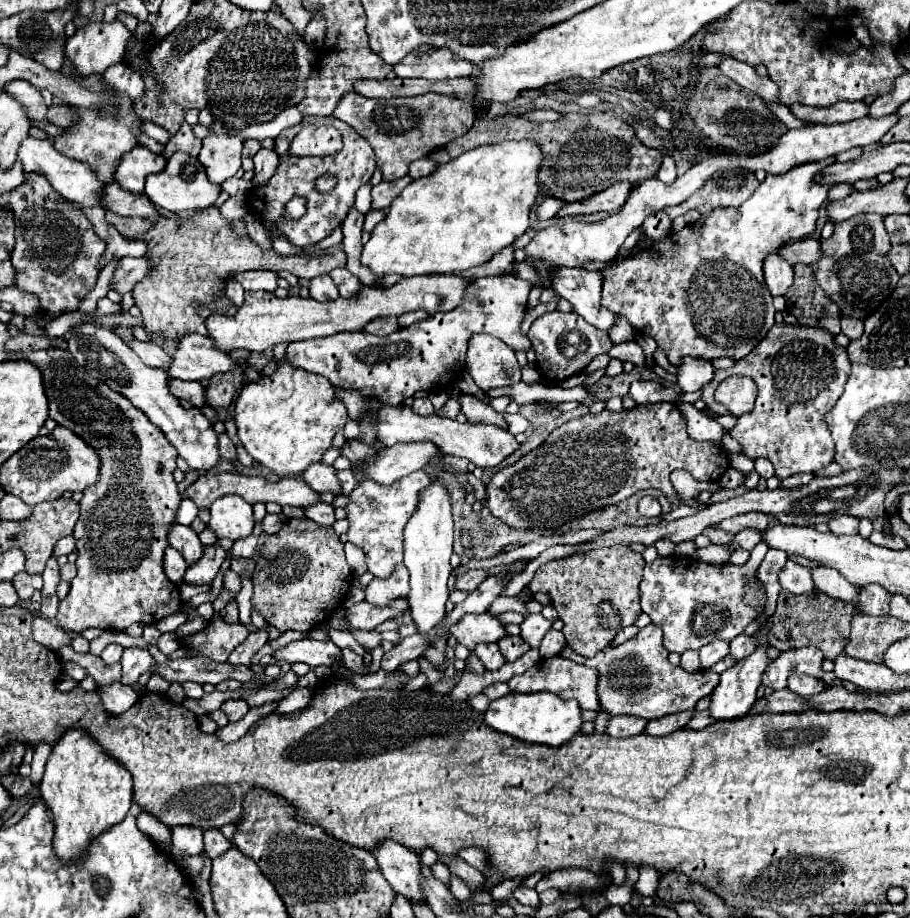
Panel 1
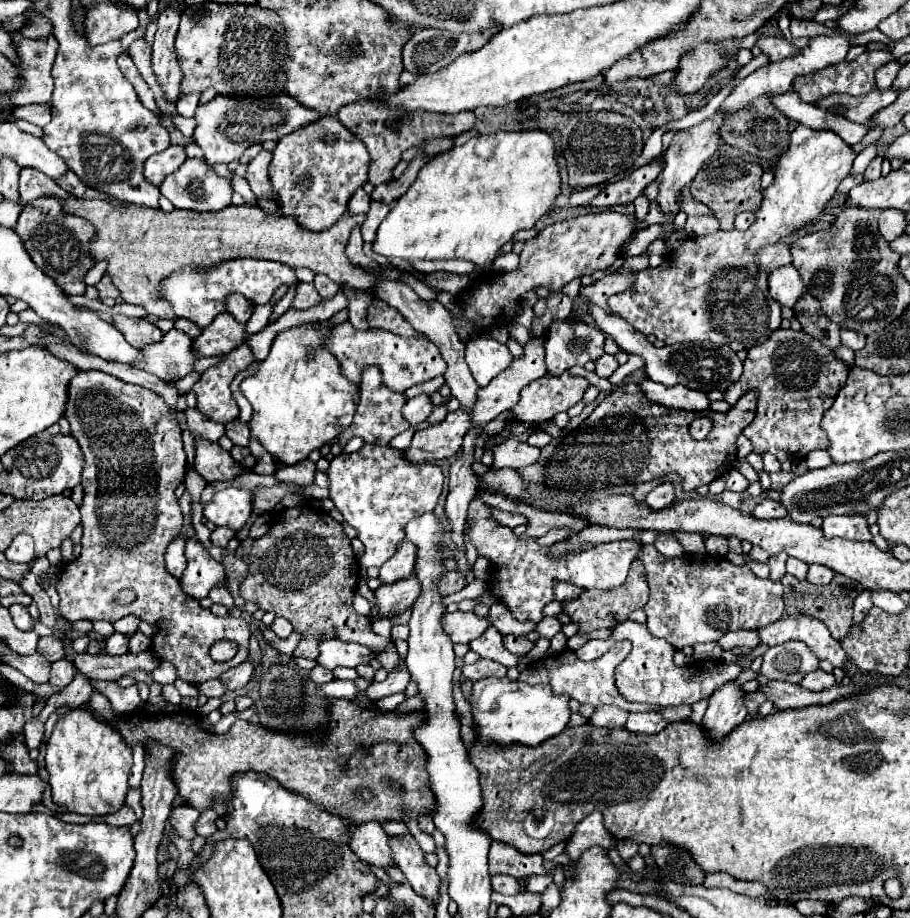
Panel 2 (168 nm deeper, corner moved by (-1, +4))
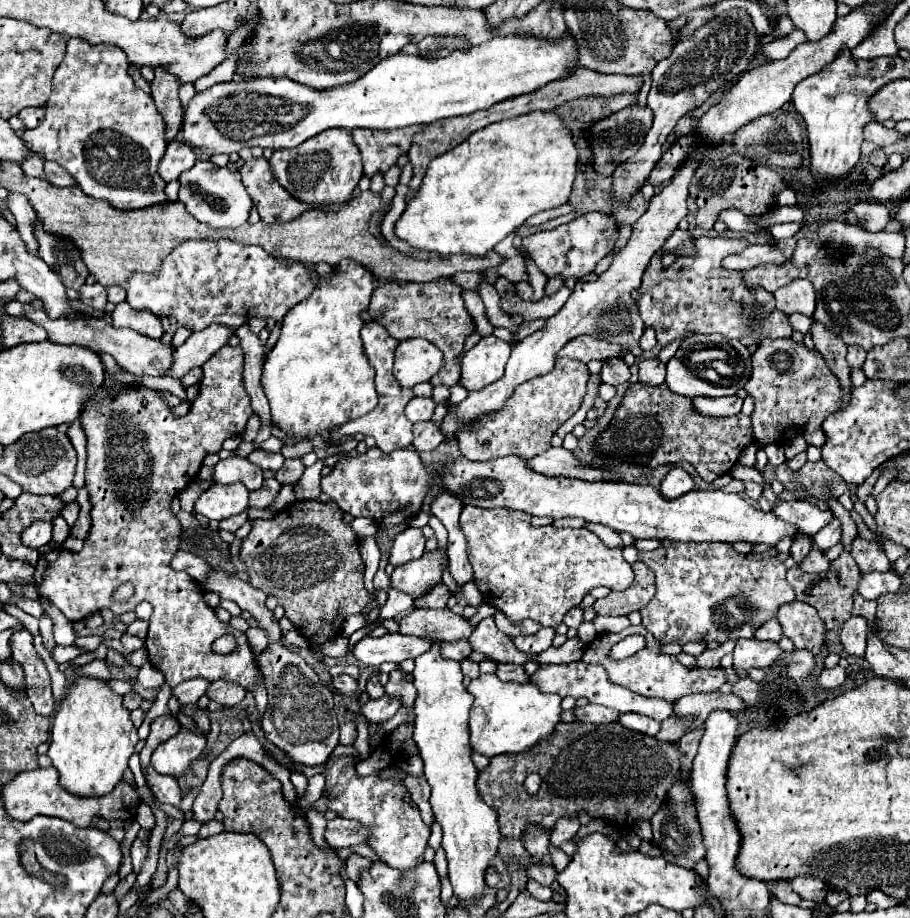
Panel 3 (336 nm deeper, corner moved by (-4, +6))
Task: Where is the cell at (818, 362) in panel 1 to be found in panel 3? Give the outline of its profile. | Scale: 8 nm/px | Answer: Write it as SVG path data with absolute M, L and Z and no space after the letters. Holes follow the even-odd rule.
M763 340L753 354L753 374L745 384L745 392L753 396L753 432L759 444L771 444L789 434L805 436L807 444L823 446L823 420L841 408L843 394L837 376L827 368L817 350L787 340Z

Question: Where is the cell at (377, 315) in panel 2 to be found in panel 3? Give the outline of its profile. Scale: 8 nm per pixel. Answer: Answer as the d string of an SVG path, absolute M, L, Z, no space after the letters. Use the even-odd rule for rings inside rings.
M439 278L433 282L417 284L417 282L405 282L403 286L397 280L385 280L379 282L371 296L369 304L369 316L385 326L385 330L397 338L397 340L407 340L407 338L425 338L433 342L441 352L443 352L443 362L445 368L441 368L429 382L431 386L455 386L461 378L461 352L465 340L475 332L473 318L469 316L463 296L463 288L453 282L453 278Z

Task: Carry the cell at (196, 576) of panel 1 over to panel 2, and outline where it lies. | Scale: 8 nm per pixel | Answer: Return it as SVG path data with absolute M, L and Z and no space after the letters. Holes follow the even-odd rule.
M216 528L212 532L210 540L212 540L214 546L226 546L230 538L234 538L234 530L230 530L230 528Z

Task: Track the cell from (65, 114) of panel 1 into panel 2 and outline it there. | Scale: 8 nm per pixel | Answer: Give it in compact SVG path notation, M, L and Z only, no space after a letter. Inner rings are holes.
M28 104L28 106L18 106L12 112L12 116L44 128L52 120L52 108L50 104Z

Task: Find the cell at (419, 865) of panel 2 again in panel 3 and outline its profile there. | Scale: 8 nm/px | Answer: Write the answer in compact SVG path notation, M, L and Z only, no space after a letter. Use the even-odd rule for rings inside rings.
M353 756L331 758L325 766L325 778L327 784L323 796L327 798L327 808L341 818L361 822L369 830L367 844L385 864L409 870L423 858L423 850L429 840L429 826L421 820L417 804L401 782L381 778L377 774L357 776Z

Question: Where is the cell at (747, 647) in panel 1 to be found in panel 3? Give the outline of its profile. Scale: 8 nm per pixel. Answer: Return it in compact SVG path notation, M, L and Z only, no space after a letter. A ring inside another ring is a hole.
M799 600L783 604L777 614L783 634L795 642L797 648L805 648L817 654L825 644L825 624L813 606Z

